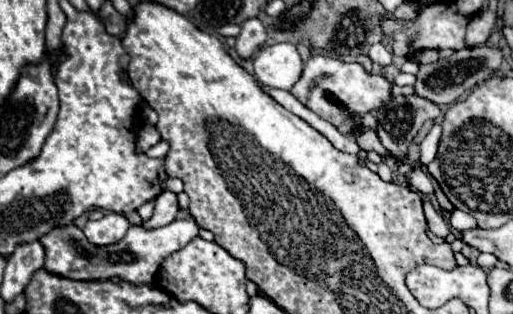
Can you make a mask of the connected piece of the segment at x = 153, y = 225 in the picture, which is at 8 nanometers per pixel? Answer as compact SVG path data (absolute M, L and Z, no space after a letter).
M161 191L157 195L157 203L155 203L155 211L151 215L151 219L147 223L141 223L145 229L157 229L163 227L167 223L171 223L177 217L177 195L171 191Z

